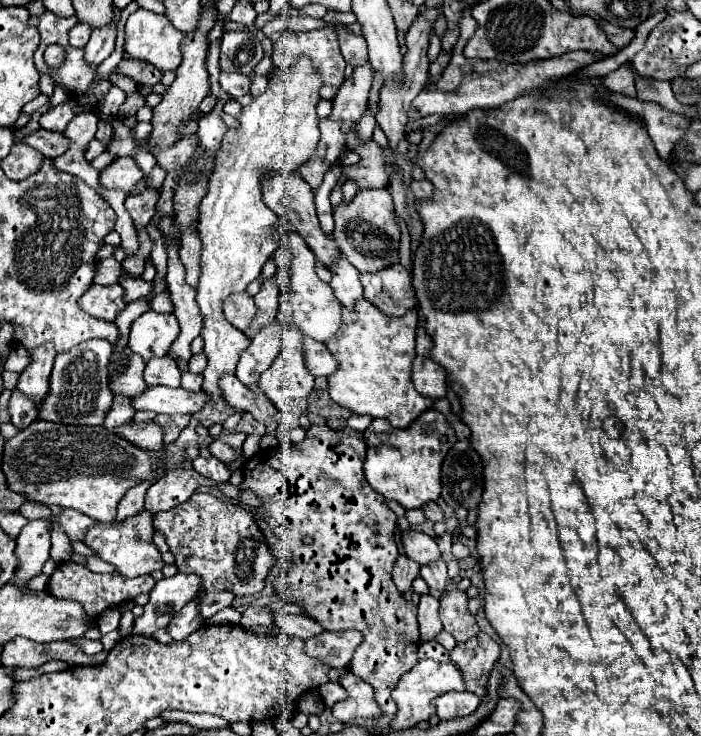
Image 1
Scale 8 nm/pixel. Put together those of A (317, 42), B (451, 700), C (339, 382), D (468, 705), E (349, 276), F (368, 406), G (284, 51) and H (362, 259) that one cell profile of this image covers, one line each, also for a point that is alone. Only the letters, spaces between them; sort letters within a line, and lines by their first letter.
A G
B D
C F
E
H

